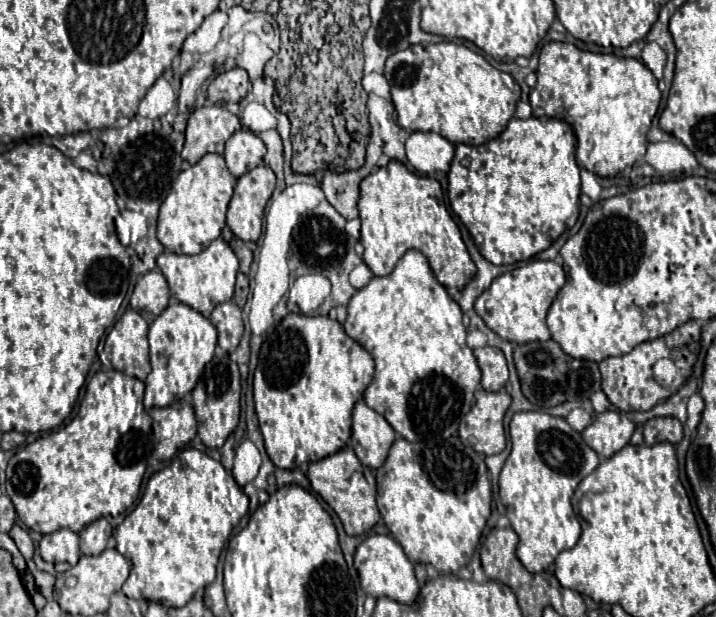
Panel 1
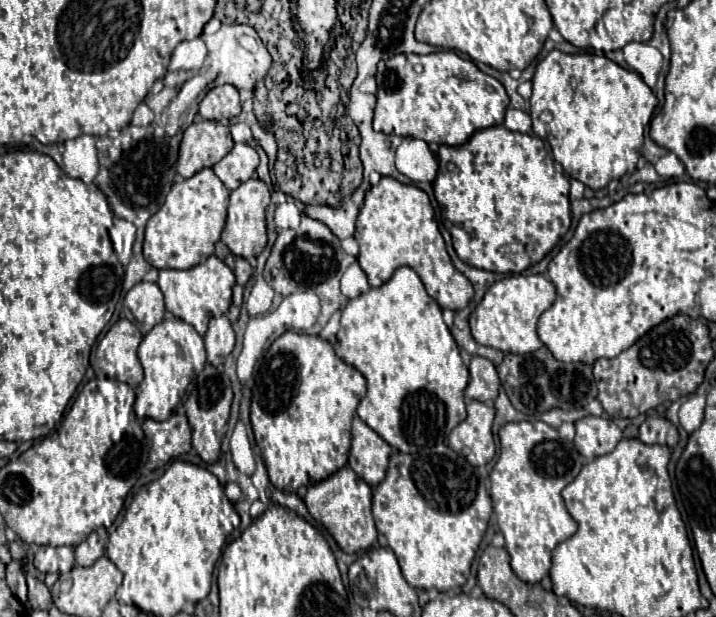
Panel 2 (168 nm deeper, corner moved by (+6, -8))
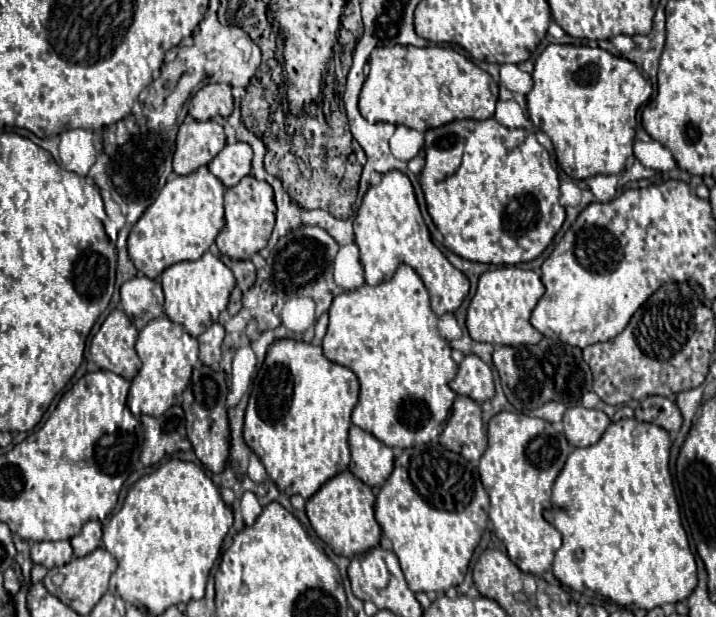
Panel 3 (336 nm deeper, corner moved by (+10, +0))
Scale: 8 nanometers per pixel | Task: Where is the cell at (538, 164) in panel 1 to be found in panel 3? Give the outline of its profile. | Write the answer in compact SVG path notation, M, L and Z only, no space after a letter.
M488 118L488 120L454 120L450 124L440 126L440 128L430 128L424 134L424 168L420 172L420 186L422 186L424 198L426 198L428 214L432 216L434 226L444 236L444 246L448 250L452 250L454 254L458 254L458 256L462 256L466 260L472 260L472 262L484 262L484 264L520 264L520 262L530 262L530 260L538 258L548 248L548 244L552 242L554 234L560 230L560 226L562 226L562 222L566 218L566 212L564 212L564 208L558 202L558 198L560 198L560 182L558 182L556 170L552 168L548 150L536 140L534 132L524 130L524 128L514 128L514 130L512 128L504 128L494 118Z

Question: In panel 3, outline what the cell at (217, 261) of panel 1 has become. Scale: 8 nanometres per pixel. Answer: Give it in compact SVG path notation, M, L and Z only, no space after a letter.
M206 252L200 260L194 262L178 262L170 268L166 268L160 276L162 288L164 288L164 312L166 316L180 324L190 336L198 338L211 324L218 320L218 314L226 310L230 292L236 284L232 272L224 266L224 262L214 256L212 252Z

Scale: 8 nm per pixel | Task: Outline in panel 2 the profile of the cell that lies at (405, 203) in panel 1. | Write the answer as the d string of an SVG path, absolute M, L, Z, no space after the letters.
M384 176L378 186L372 186L360 208L354 238L360 244L358 264L366 272L372 288L388 282L396 268L410 266L416 270L426 292L440 304L440 308L450 308L454 312L462 310L474 296L470 280L454 268L448 256L428 194L414 184L402 184Z

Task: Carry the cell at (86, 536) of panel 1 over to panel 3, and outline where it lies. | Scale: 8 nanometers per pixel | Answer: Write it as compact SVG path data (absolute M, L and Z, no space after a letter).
M92 520L92 522L86 522L82 532L78 536L74 536L70 540L72 548L74 548L74 556L86 556L90 552L94 552L96 548L102 546L102 526L100 522Z

